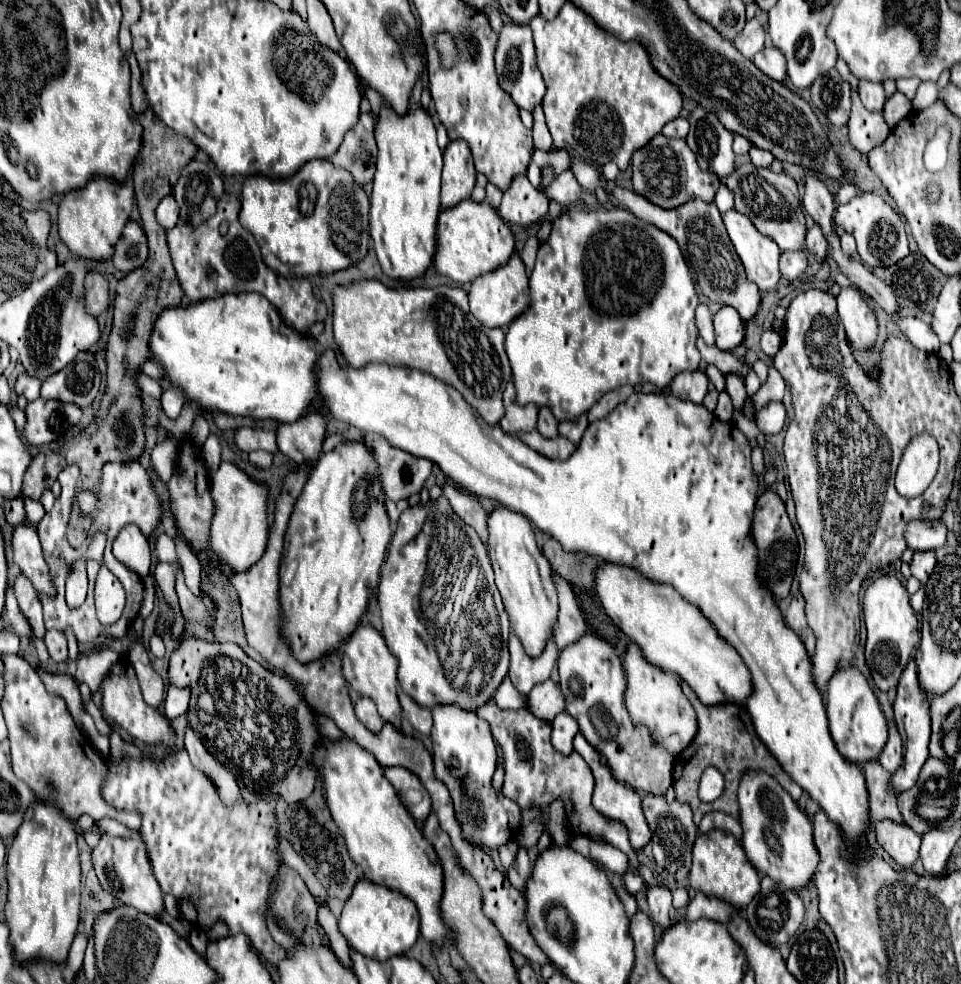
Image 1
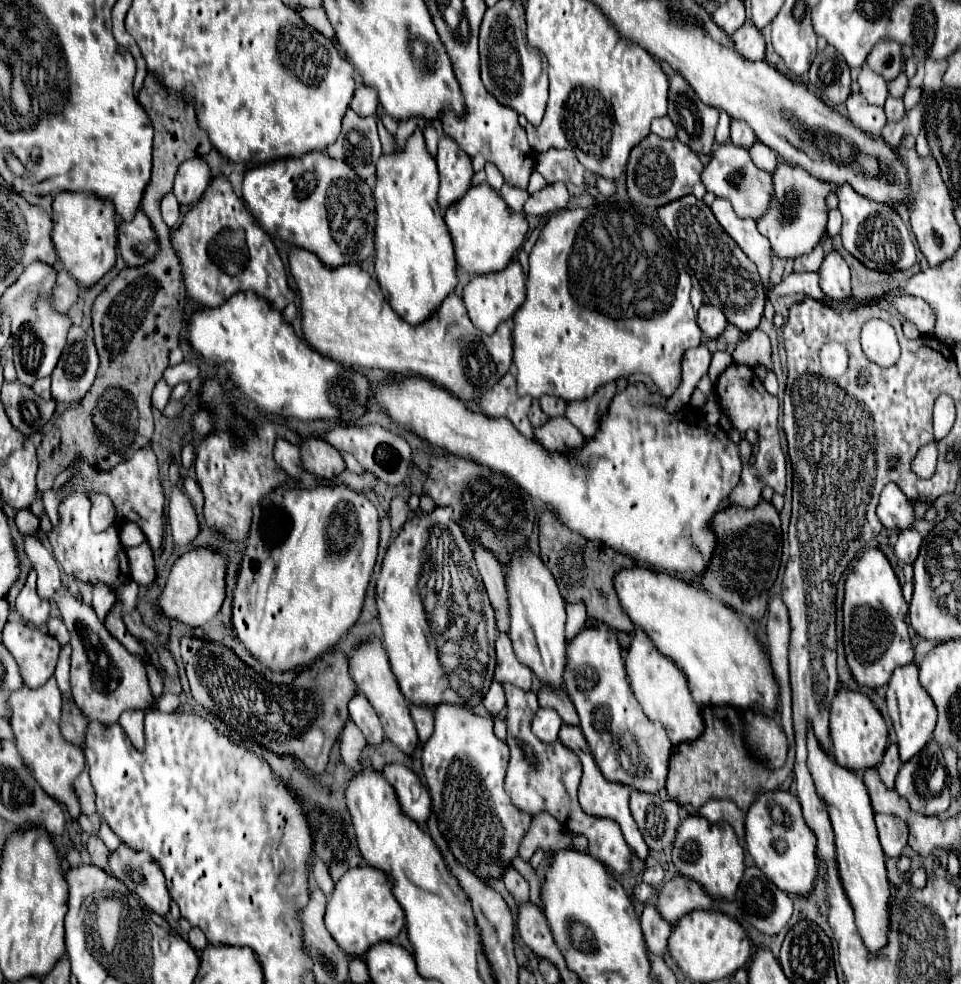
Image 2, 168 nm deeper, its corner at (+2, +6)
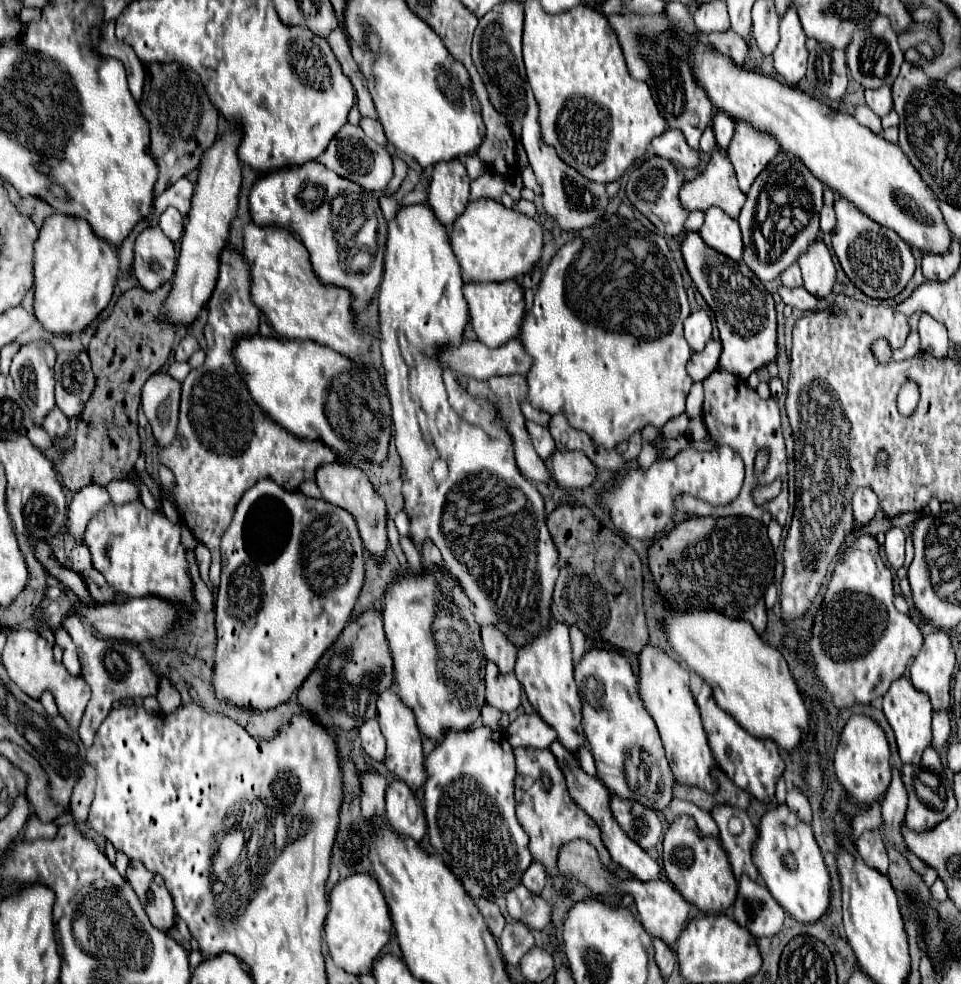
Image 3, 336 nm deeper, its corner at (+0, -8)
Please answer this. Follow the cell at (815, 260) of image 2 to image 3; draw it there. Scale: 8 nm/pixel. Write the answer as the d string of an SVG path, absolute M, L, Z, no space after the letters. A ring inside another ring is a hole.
M793 263L789 269L785 269L785 273L781 273L781 281L783 281L785 287L799 287L799 285L803 285L799 265Z

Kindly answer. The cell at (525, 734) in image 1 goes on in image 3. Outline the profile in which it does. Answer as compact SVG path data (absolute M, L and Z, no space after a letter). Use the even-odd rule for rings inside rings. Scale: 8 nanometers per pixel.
M513 749L513 753L517 759L517 777L515 777L517 819L529 835L529 841L531 841L529 847L533 851L533 859L543 863L547 867L547 873L551 877L555 877L557 887L561 887L563 877L559 875L559 871L555 867L559 847L569 841L575 841L575 839L587 839L599 851L603 865L609 867L611 855L601 841L601 829L597 827L597 823L593 823L593 819L587 821L587 815L573 803L573 799L569 799L565 775L563 775L555 755L549 749L545 749L545 751Z

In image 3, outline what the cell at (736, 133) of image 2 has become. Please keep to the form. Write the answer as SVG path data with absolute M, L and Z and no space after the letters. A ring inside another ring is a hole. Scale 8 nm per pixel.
M715 115L713 119L713 129L715 129L715 135L717 135L717 145L721 149L727 149L733 141L733 135L735 135L735 121L727 115Z

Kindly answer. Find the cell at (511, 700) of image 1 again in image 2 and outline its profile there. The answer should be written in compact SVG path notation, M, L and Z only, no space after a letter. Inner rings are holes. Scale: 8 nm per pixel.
M493 681L487 695L483 697L483 707L491 713L491 715L499 715L505 709L505 693L503 693L503 685L499 681Z

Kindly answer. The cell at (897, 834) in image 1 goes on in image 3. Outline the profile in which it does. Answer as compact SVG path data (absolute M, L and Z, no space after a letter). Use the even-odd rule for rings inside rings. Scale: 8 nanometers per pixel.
M865 831L857 839L857 851L859 851L859 855L863 857L863 861L869 867L875 867L877 871L887 873L889 857L887 857L887 849L885 849L883 835L879 831Z

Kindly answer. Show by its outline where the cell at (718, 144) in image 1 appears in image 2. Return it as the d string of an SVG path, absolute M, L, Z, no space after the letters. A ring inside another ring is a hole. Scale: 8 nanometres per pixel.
M673 73L669 75L669 111L667 115L675 123L677 139L691 147L695 153L711 153L713 135L719 111L703 105L687 81Z

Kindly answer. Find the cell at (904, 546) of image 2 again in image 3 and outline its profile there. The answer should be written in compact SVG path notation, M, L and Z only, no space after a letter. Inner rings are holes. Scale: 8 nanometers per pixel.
M893 527L887 531L885 535L885 553L887 553L887 561L891 563L893 569L903 567L905 563L905 533L899 527Z

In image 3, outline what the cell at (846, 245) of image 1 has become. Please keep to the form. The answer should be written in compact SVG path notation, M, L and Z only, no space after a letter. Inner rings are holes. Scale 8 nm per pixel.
M823 207L821 209L821 231L823 233L831 233L835 229L835 213L833 207Z

